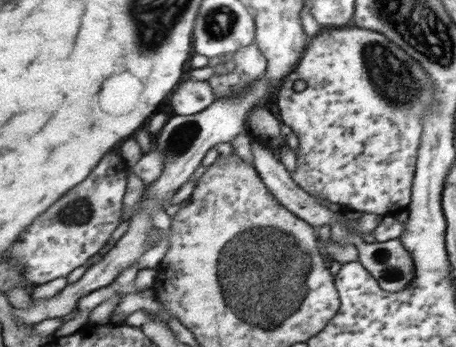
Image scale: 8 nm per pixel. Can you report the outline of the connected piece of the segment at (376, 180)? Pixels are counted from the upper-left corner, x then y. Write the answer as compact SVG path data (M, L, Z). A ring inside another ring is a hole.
M354 24L343 28L323 29L314 37L306 48L301 62L296 70L285 79L278 95L277 107L281 114L281 121L292 129L292 132L299 139L300 153L297 159L296 170L291 173L294 182L309 194L319 195L325 201L337 203L348 208L349 213L359 215L361 213L377 215L395 215L398 211L406 209L413 198L413 184L417 173L418 153L421 150L421 139L424 137L424 117L428 110L435 104L435 91L437 88L428 72L414 59L405 48L400 49L393 40L388 39L382 32L367 30L356 27ZM296 81L305 81L306 88L301 92L296 92L292 87Z

